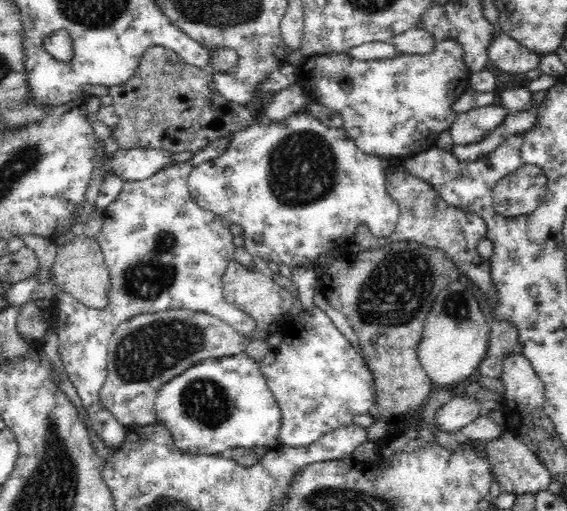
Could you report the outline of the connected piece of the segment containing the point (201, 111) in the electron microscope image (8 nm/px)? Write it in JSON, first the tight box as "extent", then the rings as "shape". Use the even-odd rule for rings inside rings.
{"extent":[109,46,258,154],"shape":[[[163,46],[148,47],[141,56],[135,75],[126,83],[111,87],[109,96],[113,99],[112,107],[119,117],[119,124],[112,129],[112,137],[119,144],[119,149],[155,148],[167,150],[171,154],[202,151],[227,133],[237,133],[258,121],[258,114],[246,105],[223,98],[215,88],[212,75],[202,67],[185,63],[177,53]]]}

